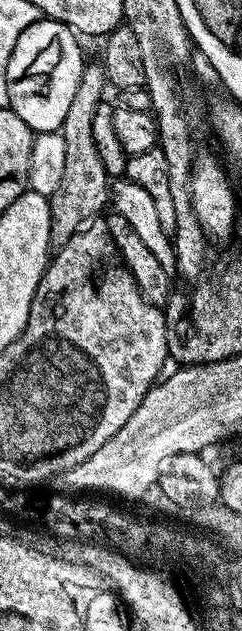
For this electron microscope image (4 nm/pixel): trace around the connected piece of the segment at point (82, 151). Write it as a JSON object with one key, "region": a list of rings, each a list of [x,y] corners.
{"region":[[[87,63],[82,70],[80,86],[76,86],[76,94],[68,105],[68,114],[64,114],[64,122],[60,129],[64,138],[65,157],[64,174],[56,185],[54,193],[48,197],[50,202],[50,246],[57,250],[72,238],[72,234],[82,231],[83,227],[99,215],[102,207],[107,207],[110,199],[111,177],[104,170],[104,162],[100,162],[100,154],[96,150],[96,141],[92,135],[92,117],[96,115],[96,106],[104,102],[102,96],[108,89],[106,70],[101,63]]]}

